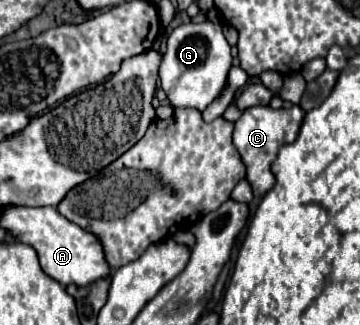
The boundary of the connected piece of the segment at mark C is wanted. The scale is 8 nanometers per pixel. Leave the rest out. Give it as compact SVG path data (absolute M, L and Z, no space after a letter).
M259 105L259 107L249 107L241 113L241 117L235 121L235 131L233 131L233 143L243 159L245 165L245 179L253 187L255 197L263 197L273 185L275 177L271 173L271 163L275 161L275 155L281 145L293 143L299 135L299 127L303 123L305 111L299 105L293 105L289 109L271 109L269 105Z

